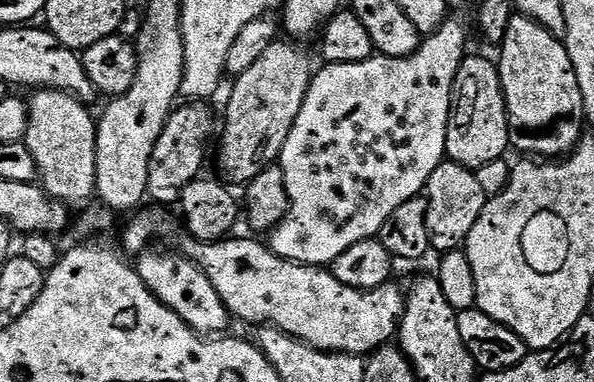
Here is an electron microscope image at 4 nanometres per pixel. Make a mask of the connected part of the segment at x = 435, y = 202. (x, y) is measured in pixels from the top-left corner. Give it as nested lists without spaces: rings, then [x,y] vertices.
[[[445,160],[438,168],[434,168],[434,176],[430,176],[426,187],[426,232],[430,232],[430,244],[436,252],[447,252],[461,249],[470,236],[470,228],[478,224],[478,216],[482,216],[482,208],[487,204],[489,195],[482,192],[476,179],[476,171],[468,170],[457,162]]]

